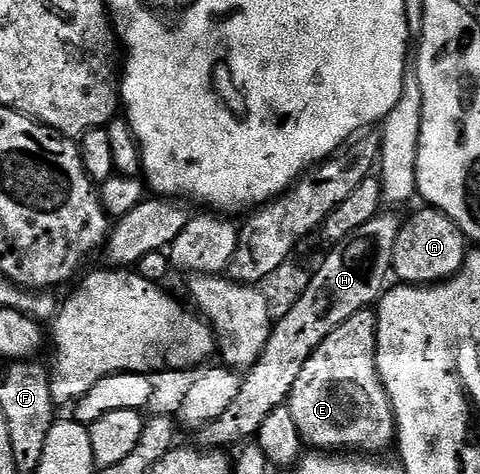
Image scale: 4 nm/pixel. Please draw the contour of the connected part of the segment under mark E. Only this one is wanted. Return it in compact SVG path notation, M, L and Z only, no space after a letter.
M364 308L359 310L359 314L351 314L351 318L347 318L339 330L331 330L331 334L323 338L311 358L307 358L303 370L299 370L299 378L295 378L287 407L299 426L302 441L308 447L309 444L313 447L310 449L356 450L361 454L377 454L373 452L394 447L397 421L387 390L377 372L377 314L373 308Z

